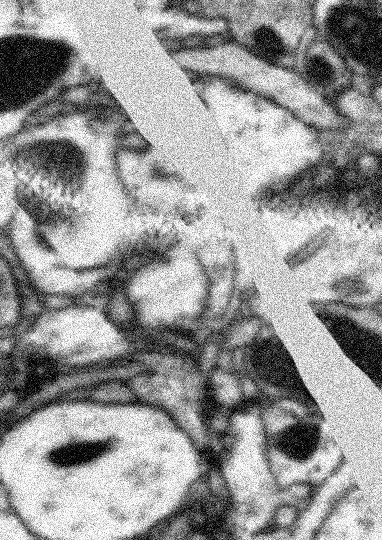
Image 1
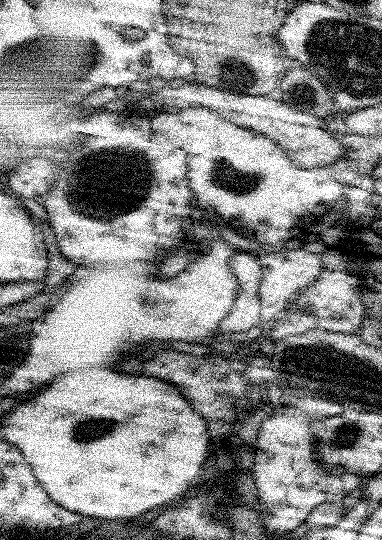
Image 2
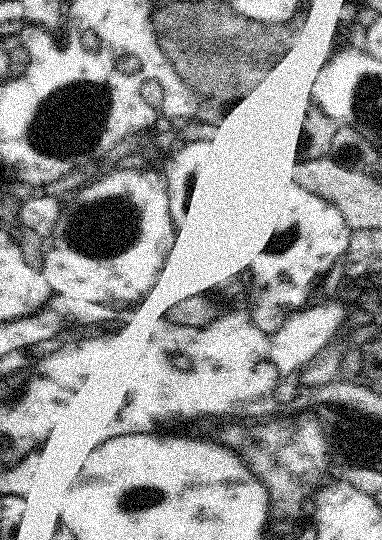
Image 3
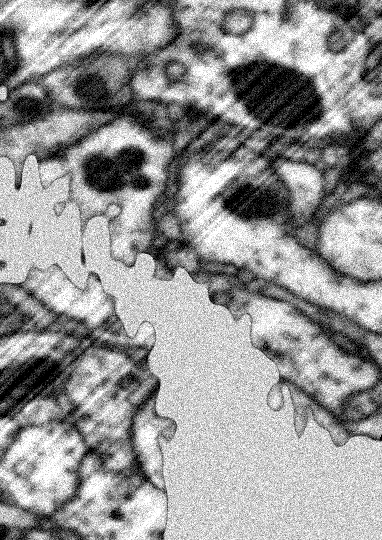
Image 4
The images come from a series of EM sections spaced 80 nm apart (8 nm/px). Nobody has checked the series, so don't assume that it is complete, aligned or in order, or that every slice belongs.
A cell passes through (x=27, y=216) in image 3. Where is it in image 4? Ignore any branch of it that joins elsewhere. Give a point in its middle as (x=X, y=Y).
(x=304, y=182)

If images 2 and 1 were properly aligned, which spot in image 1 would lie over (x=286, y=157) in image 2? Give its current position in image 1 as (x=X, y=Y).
(x=308, y=129)

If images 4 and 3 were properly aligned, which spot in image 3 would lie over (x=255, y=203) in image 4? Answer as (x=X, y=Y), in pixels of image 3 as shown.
(x=99, y=237)

